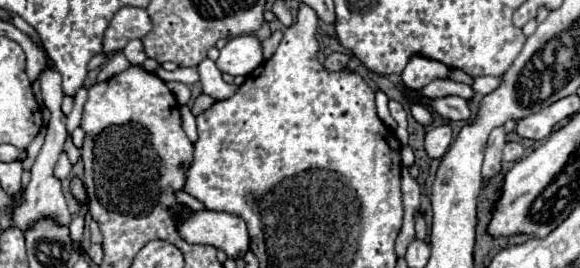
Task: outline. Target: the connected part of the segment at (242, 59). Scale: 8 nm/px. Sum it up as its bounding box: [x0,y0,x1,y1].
[217,35,263,77]

